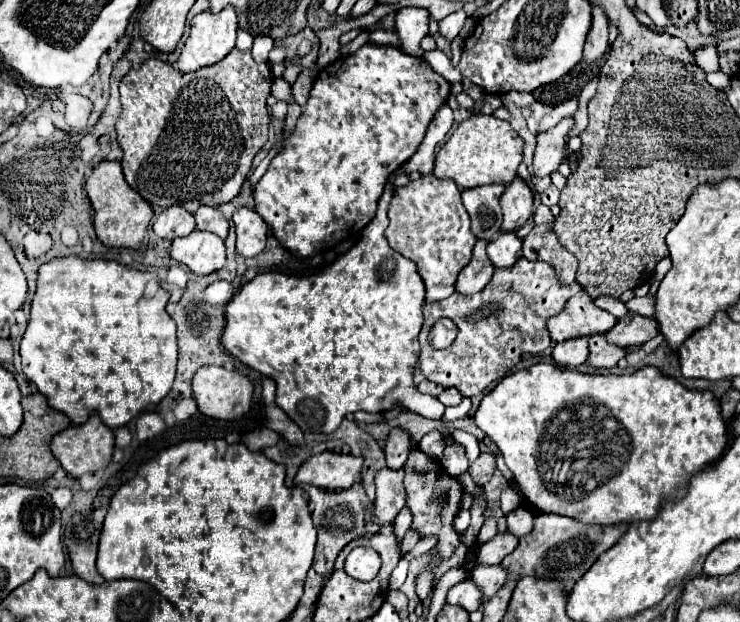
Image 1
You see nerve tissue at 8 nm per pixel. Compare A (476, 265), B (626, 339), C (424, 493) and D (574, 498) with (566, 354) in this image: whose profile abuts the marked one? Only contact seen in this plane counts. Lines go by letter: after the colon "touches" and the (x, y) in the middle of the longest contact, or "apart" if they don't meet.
A: apart
B: apart
C: apart
D: touches (565, 367)

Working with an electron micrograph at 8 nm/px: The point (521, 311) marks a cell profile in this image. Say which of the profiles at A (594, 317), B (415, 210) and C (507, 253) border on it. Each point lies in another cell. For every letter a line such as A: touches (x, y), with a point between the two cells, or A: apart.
A: touches (558, 313)
B: touches (440, 299)
C: touches (509, 266)

